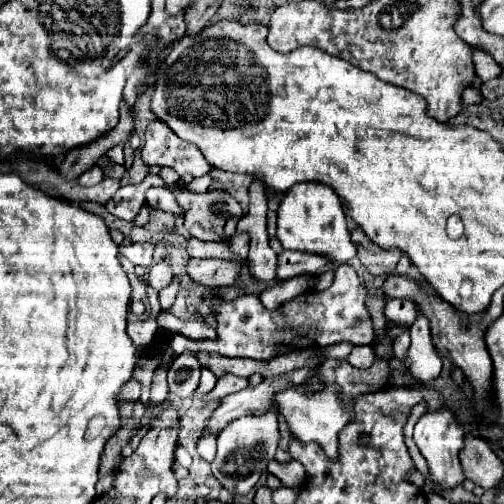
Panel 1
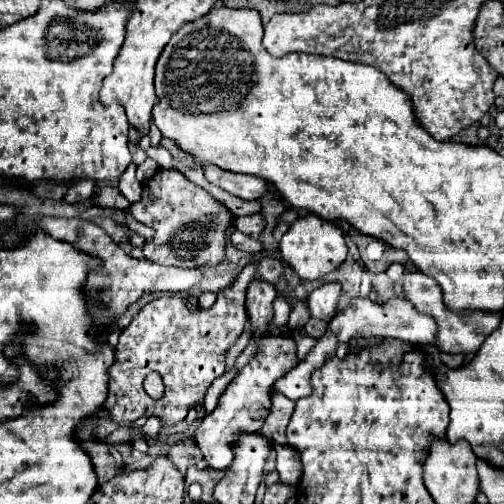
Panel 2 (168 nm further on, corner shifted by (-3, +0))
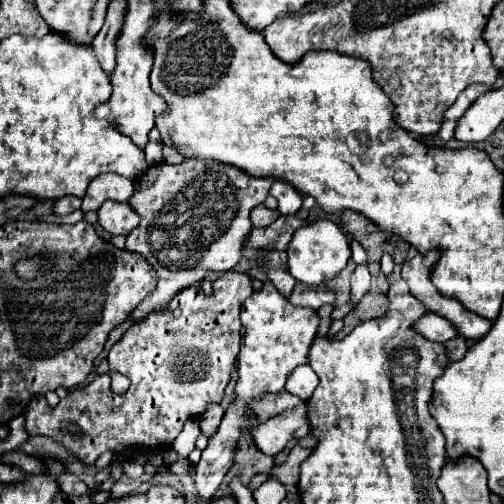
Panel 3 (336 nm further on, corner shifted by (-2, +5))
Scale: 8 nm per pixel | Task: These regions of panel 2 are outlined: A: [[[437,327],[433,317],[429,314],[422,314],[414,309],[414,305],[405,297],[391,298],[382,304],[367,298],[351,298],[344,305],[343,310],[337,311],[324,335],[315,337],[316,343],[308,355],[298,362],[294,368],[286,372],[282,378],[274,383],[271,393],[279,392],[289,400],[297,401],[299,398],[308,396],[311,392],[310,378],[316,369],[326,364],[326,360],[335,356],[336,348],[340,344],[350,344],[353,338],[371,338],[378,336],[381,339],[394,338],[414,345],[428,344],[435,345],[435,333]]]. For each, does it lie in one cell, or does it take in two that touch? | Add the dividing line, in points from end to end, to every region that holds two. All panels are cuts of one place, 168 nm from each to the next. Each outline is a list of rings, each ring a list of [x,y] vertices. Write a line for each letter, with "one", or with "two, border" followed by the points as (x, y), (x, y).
A: one

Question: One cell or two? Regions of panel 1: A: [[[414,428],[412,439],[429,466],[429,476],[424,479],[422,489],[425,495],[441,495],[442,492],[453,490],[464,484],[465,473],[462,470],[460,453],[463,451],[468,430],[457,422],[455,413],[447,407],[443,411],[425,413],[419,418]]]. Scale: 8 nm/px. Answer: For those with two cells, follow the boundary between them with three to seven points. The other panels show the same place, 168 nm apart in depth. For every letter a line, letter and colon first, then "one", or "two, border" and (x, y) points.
A: one

